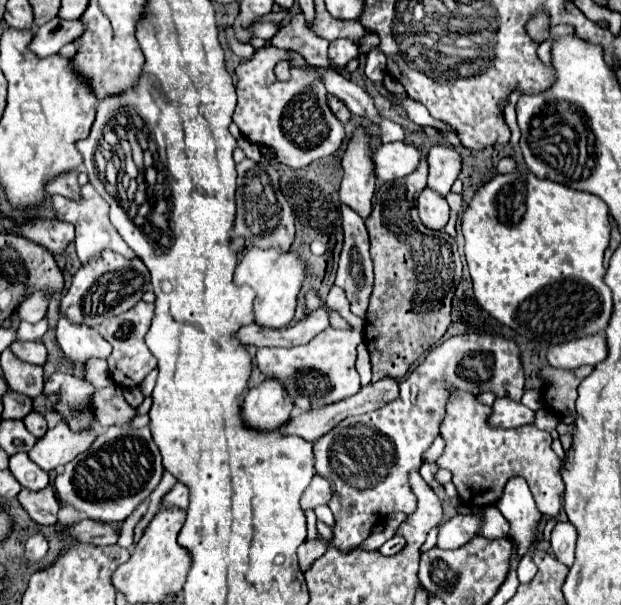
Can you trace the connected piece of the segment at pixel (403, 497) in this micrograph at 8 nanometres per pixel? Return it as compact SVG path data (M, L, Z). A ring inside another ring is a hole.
M466 332L452 336L438 346L434 346L426 360L400 384L400 394L396 400L384 404L382 408L350 416L342 420L338 426L334 426L328 434L324 434L320 440L314 442L314 470L316 474L324 476L332 486L332 498L328 506L332 506L334 514L334 528L332 538L318 538L316 542L304 542L298 548L298 564L300 570L306 572L310 566L326 552L328 546L338 548L342 554L352 552L358 548L374 528L376 522L382 522L392 512L404 512L412 514L416 510L416 496L408 488L408 472L412 468L422 466L422 454L430 448L434 438L438 436L440 420L444 418L444 404L448 400L448 388L466 388L466 392L494 392L498 398L506 396L512 400L520 400L524 392L524 370L520 360L520 348L514 340L502 338L498 334L480 334L480 332Z

